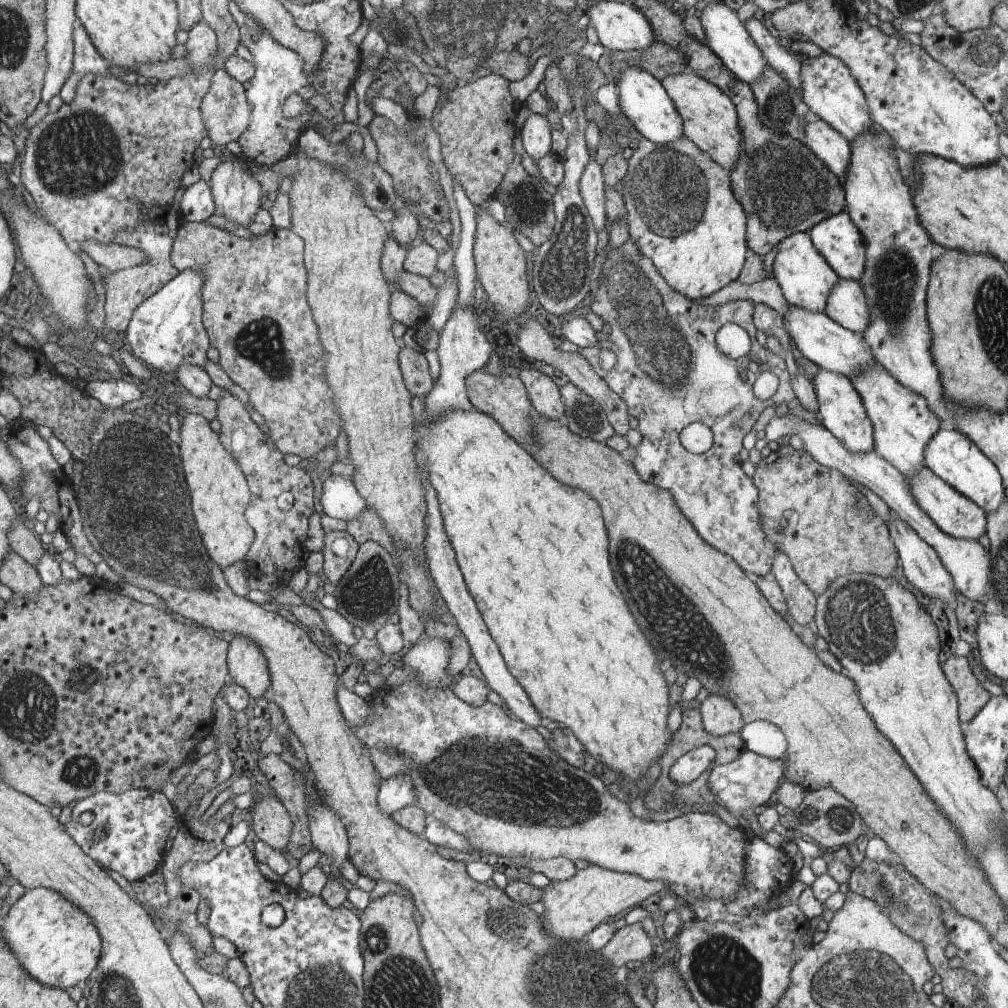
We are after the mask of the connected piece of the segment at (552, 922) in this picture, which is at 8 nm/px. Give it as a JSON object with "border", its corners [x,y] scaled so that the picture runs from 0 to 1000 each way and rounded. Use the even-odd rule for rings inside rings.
{"border":[[[585,858],[571,864],[565,872],[547,874],[538,884],[540,907],[537,908],[540,925],[562,935],[573,935],[585,928],[594,917],[611,911],[621,903],[633,900],[635,895],[645,891],[647,887],[660,888],[663,877],[657,873],[643,874],[635,869],[621,865],[603,863],[593,858]]]}

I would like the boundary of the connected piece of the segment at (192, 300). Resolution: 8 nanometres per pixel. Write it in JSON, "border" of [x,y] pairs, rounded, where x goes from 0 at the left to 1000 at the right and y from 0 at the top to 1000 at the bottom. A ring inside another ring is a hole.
{"border":[[[181,269],[135,306],[126,323],[124,336],[132,352],[153,370],[174,374],[177,365],[185,359],[200,366],[204,363],[204,348],[208,339],[200,321],[201,286],[200,270]]]}

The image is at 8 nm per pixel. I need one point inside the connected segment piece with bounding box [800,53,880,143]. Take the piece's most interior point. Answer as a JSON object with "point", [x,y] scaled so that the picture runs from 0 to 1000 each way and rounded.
{"point":[822,89]}

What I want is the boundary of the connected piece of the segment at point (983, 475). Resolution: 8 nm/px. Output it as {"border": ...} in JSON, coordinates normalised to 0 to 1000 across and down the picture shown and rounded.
{"border":[[[933,426],[919,440],[917,460],[938,480],[969,500],[978,510],[988,508],[996,499],[998,489],[991,466],[958,432],[949,427]]]}

